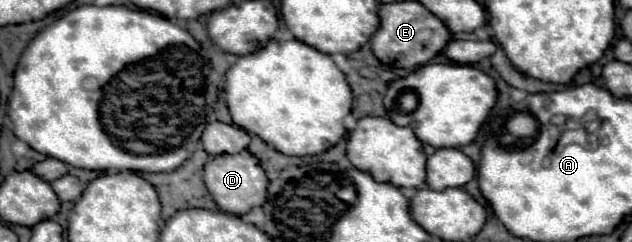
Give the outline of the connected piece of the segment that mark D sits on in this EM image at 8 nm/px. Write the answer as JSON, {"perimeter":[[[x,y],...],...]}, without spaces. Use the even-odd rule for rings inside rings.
{"perimeter":[[[247,150],[243,154],[221,154],[215,156],[207,166],[205,166],[205,186],[219,204],[223,212],[243,216],[249,210],[263,206],[267,200],[267,176],[265,170],[261,168],[259,160],[249,154]]]}

